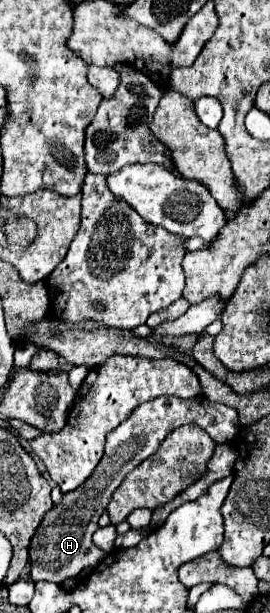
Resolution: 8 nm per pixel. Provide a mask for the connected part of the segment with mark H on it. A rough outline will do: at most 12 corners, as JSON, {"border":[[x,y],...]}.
{"border":[[204,395],[142,403],[108,437],[84,485],[30,541],[32,581],[96,569],[98,519],[166,435],[200,425],[234,441],[238,413]]}

